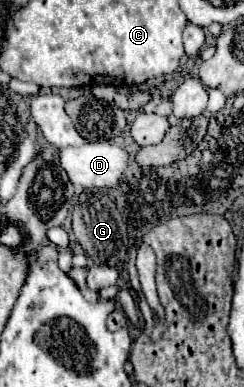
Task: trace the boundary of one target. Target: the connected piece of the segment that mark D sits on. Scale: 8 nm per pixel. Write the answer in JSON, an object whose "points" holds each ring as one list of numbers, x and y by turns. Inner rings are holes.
{"points":[[108,141,84,143,80,147,60,149,60,167,66,171,66,175,74,187,84,187,84,189,114,187,122,179,126,167,128,167,128,153,122,147,112,145]]}

